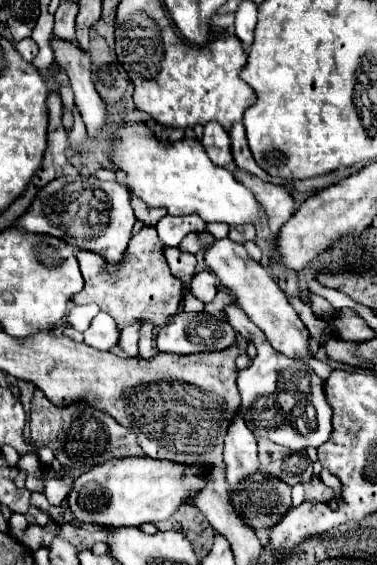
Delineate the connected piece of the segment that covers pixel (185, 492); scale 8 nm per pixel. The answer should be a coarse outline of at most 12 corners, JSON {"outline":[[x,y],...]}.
{"outline":[[118,458],[80,474],[78,520],[138,528],[204,486],[206,466]]}

